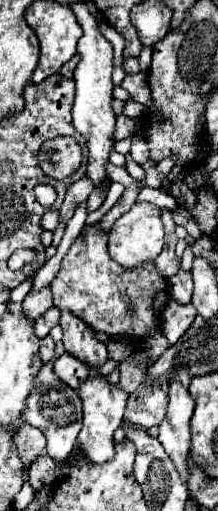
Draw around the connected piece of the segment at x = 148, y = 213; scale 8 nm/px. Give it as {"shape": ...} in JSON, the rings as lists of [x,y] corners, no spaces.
{"shape":[[[136,202],[128,212],[124,212],[114,228],[110,230],[110,256],[124,268],[134,268],[146,260],[156,260],[164,246],[164,226],[160,220],[160,208],[150,202]]]}

